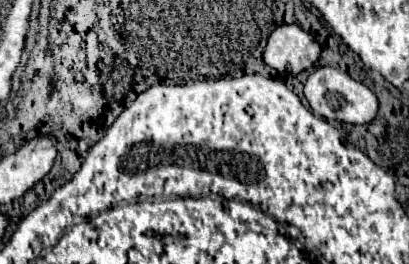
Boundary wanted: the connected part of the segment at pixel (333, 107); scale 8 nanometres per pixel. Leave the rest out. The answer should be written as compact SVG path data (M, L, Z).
M316 68L304 84L304 96L310 108L326 120L340 120L348 124L370 124L378 112L378 98L370 88L352 80L346 72L336 68Z

